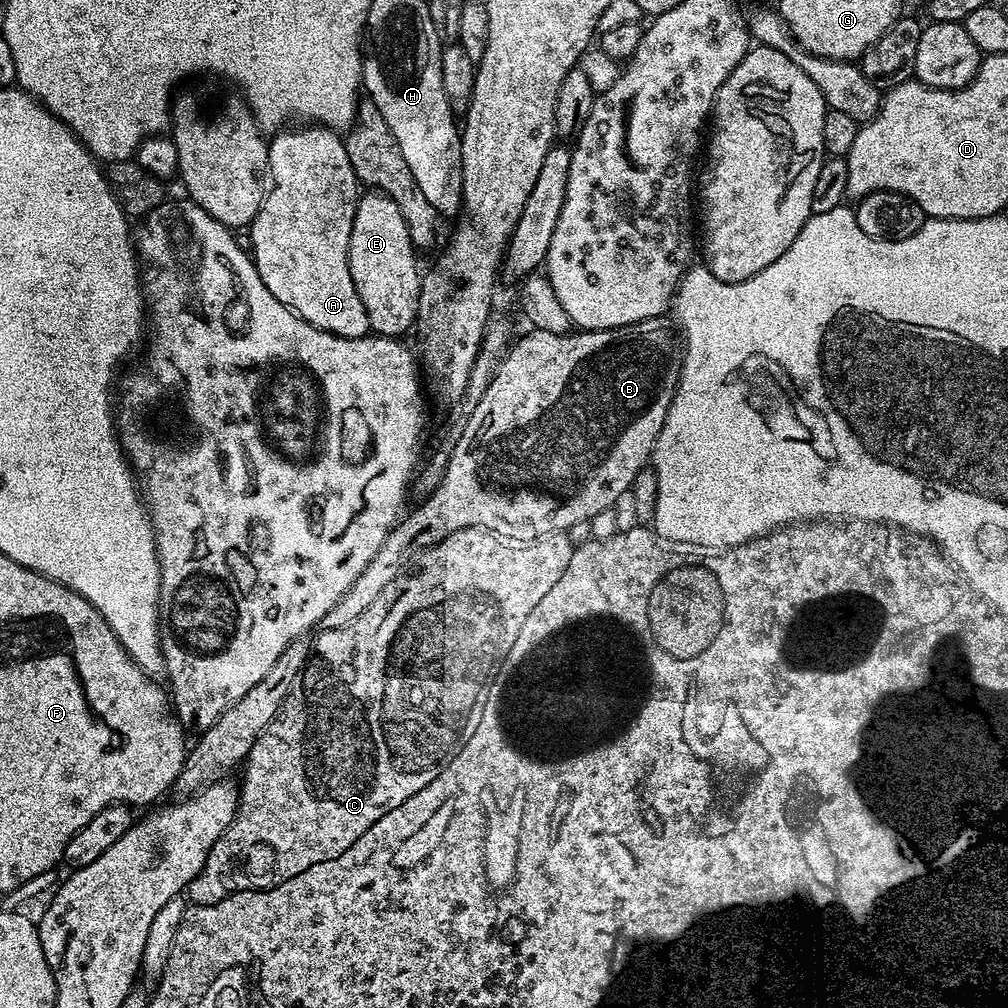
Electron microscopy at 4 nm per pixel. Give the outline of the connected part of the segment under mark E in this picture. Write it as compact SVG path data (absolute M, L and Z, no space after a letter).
M368 190L357 199L354 226L350 230L350 246L348 247L348 265L350 278L354 278L354 290L358 290L358 298L362 298L362 306L366 306L368 327L375 335L403 337L403 332L413 331L418 314L418 298L422 268L416 265L418 249L413 246L410 230L406 226L406 218L402 218L402 210L398 210L398 202L384 192Z

